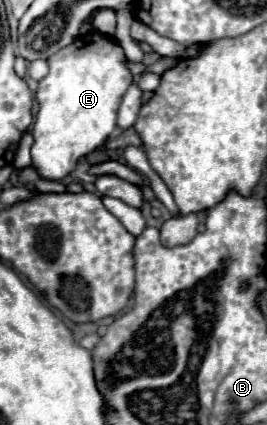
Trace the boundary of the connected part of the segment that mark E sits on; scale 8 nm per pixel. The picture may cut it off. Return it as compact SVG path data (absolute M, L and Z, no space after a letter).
M100 32L78 36L70 46L50 56L48 64L50 64L50 72L46 78L38 82L38 90L36 90L36 100L40 104L40 110L32 126L32 136L34 136L32 166L46 180L62 180L74 170L78 158L86 156L88 152L96 150L108 140L108 136L116 128L116 114L120 102L126 90L130 88L130 84L134 82L134 76L128 70L128 60L122 46L114 38L104 36Z

